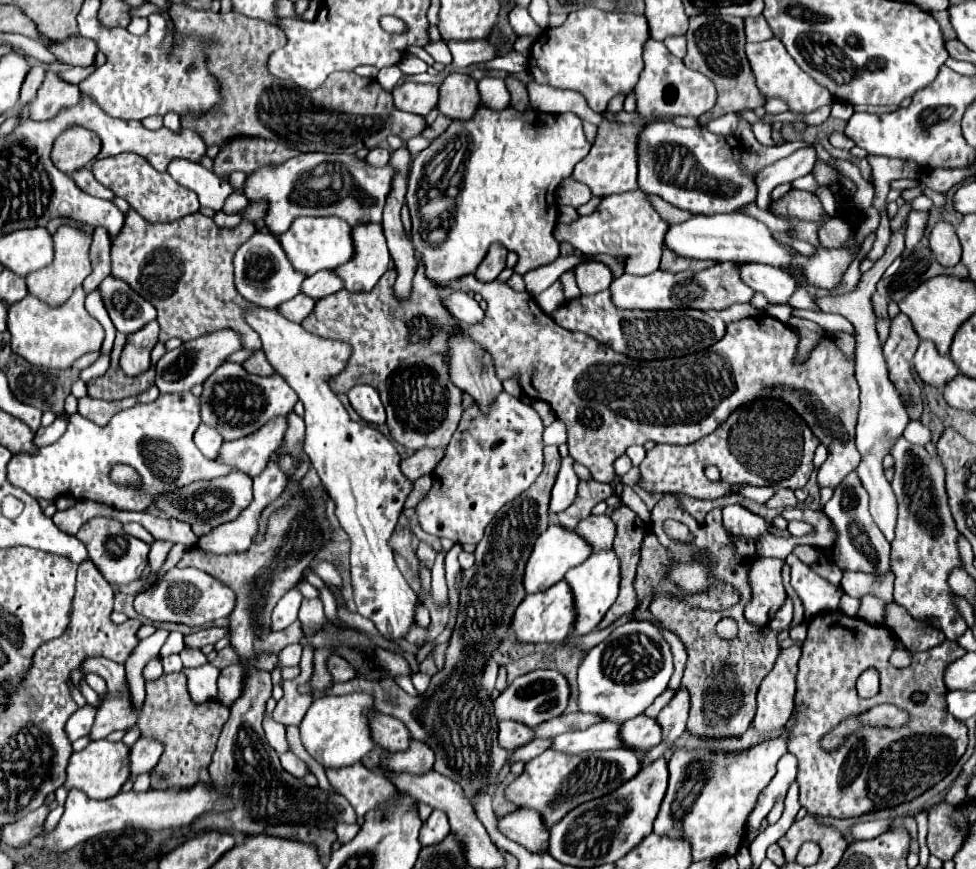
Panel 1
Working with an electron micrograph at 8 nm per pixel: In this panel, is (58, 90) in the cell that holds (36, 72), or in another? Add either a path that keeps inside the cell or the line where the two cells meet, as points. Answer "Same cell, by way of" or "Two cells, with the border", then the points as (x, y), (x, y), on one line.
Two cells, with the border (28, 106), (28, 104), (31, 104), (35, 100), (38, 90), (41, 88), (41, 85), (43, 84), (47, 68)

